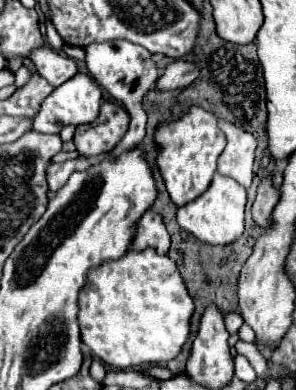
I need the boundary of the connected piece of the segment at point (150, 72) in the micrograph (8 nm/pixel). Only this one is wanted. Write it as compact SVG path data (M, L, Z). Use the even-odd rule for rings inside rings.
M107 40L107 42L93 42L93 44L89 44L85 48L85 62L87 62L87 70L95 78L95 82L99 86L103 86L113 98L117 98L127 108L127 112L131 114L131 124L129 124L127 134L111 150L111 156L117 158L123 152L137 148L143 142L143 138L145 138L147 114L141 108L141 100L153 88L153 84L157 82L159 70L153 64L151 54L145 48L141 48L141 46L133 44L133 42L127 42L127 40Z

